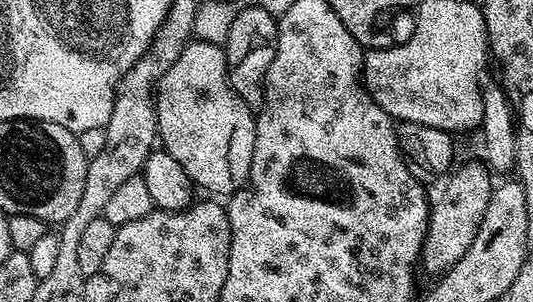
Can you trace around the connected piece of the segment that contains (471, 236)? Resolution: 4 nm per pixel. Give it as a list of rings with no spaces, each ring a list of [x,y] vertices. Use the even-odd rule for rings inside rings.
[[[485,162],[466,163],[463,167],[451,170],[445,176],[446,188],[442,196],[430,205],[430,224],[426,226],[426,236],[422,242],[419,264],[423,269],[434,275],[442,275],[451,268],[468,251],[476,238],[476,229],[480,229],[480,221],[484,221],[484,213],[488,210],[488,201],[496,186],[492,172]]]

